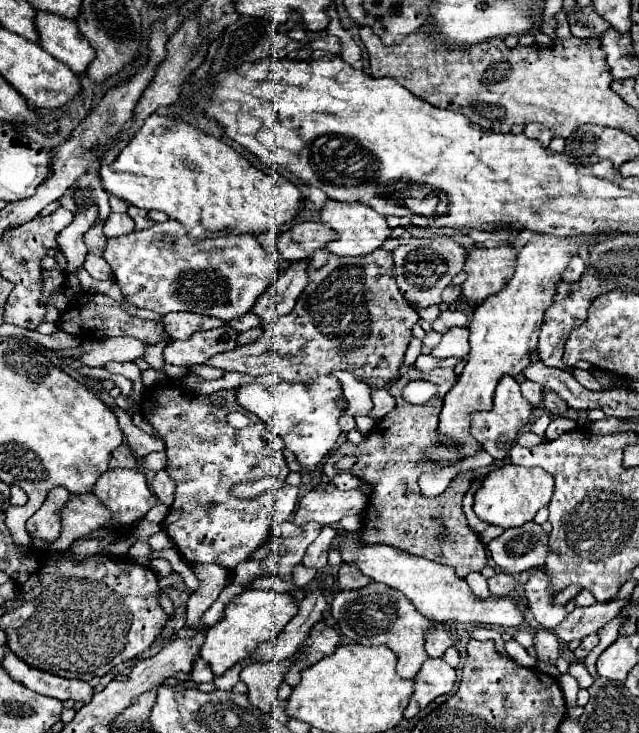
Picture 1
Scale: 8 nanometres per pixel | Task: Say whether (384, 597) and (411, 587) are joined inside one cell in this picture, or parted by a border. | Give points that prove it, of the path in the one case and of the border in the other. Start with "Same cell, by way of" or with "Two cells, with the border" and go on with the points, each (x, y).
Two cells, with the border (372, 581), (387, 584), (391, 588), (400, 590), (411, 600), (415, 608), (423, 616), (436, 623)

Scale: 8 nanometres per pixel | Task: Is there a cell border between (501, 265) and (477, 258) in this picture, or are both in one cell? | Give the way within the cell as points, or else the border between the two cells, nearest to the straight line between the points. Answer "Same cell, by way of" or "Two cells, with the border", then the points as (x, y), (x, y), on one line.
Same cell, by way of (489, 264)

